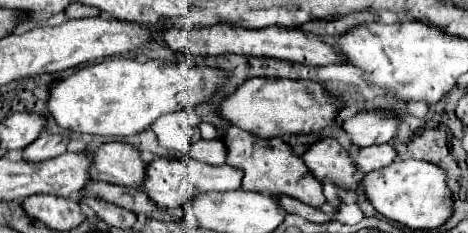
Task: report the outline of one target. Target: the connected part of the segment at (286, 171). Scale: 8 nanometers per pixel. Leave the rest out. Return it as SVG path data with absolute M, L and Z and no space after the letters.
M228 126L226 134L224 134L224 144L228 150L228 158L226 164L244 170L244 180L242 180L242 188L244 190L254 190L254 192L262 192L262 194L284 194L284 196L292 196L296 200L304 200L310 206L320 208L326 198L322 192L322 182L318 182L314 178L314 174L310 172L310 168L304 164L302 156L294 154L292 146L282 140L282 138L258 138L250 132L242 132L242 128L238 126Z

